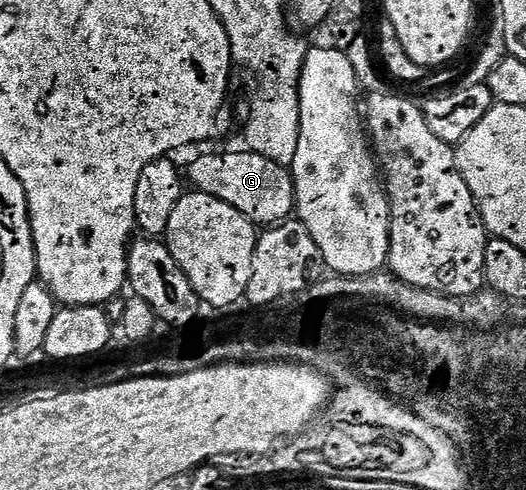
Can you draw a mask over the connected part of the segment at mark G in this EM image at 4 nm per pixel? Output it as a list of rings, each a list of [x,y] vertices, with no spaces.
[[[248,148],[240,149],[230,154],[205,154],[195,159],[189,166],[189,174],[187,170],[188,185],[190,182],[194,191],[210,194],[223,200],[223,204],[231,204],[231,208],[239,208],[239,212],[258,228],[290,221],[297,205],[290,167],[275,164],[275,160],[267,160],[267,156],[259,156]]]

